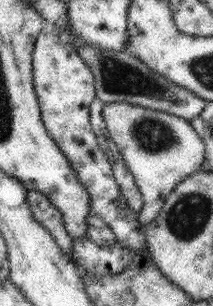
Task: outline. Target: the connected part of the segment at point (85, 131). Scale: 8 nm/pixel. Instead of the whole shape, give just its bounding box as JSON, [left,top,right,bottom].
[32,33,145,255]

